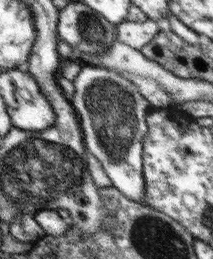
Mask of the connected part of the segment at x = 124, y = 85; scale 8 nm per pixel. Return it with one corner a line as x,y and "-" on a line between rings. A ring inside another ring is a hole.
82,64
82,70
73,81
76,92
70,103
79,117
79,126
83,131
86,149
96,157
111,179
111,185
121,191
128,199
142,202
145,197
146,182
143,177
143,137
147,134
146,116
153,109
151,103
139,94
139,88
122,73

